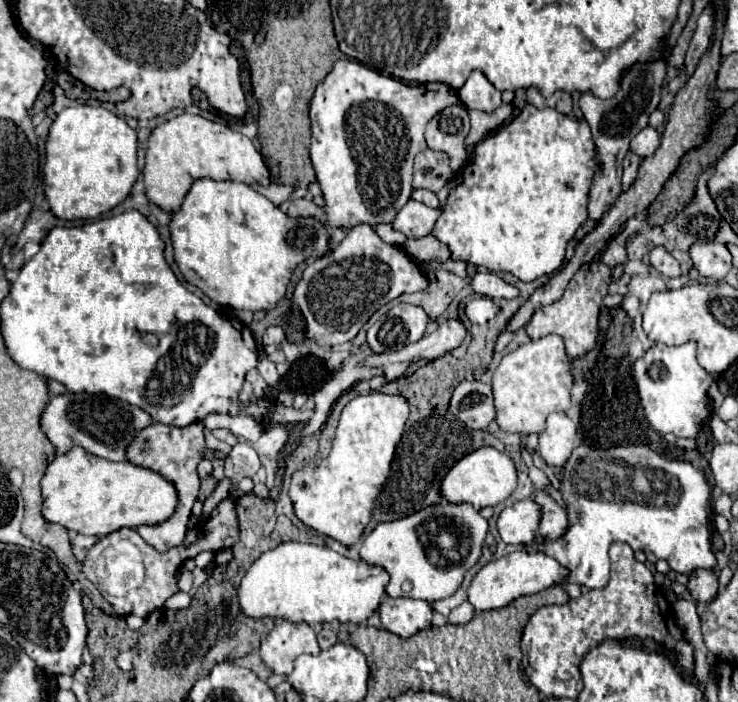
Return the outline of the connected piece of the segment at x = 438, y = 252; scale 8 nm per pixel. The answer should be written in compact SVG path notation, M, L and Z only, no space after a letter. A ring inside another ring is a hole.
M421 238L421 240L407 240L405 242L405 252L409 258L413 258L417 264L429 264L429 262L447 262L449 250L445 244L441 244L437 238Z

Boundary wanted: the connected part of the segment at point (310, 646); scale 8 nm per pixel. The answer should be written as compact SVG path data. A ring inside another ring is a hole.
M279 622L261 644L261 658L271 672L287 676L293 672L293 662L301 654L321 652L317 646L317 635L309 624Z

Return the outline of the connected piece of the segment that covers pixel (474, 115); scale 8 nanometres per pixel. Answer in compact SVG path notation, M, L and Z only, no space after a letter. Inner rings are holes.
M503 104L493 114L485 114L485 112L479 112L479 110L469 110L471 132L467 136L467 148L473 148L485 136L489 136L493 130L497 130L511 116L511 112L513 112L511 104Z

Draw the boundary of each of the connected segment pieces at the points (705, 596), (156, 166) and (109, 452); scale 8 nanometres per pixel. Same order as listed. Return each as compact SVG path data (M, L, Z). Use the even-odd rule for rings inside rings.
M697 568L689 574L689 584L687 590L695 598L695 602L711 602L717 594L717 576L711 568Z
M179 114L155 126L145 148L143 182L147 198L161 210L175 212L191 184L199 178L269 186L269 170L247 136L195 114Z
M59 394L49 400L41 414L41 430L59 454L65 454L73 446L81 446L95 456L115 462L125 460L125 448L129 440L133 440L133 432L139 432L151 422L145 410L105 394Z

